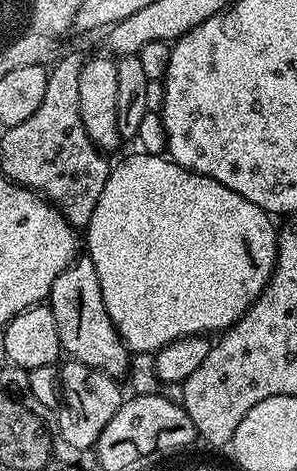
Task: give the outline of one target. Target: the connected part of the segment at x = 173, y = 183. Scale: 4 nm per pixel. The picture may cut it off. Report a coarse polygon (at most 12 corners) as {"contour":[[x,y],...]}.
{"contour":[[169,156],[110,170],[84,227],[131,354],[231,329],[275,218]]}

